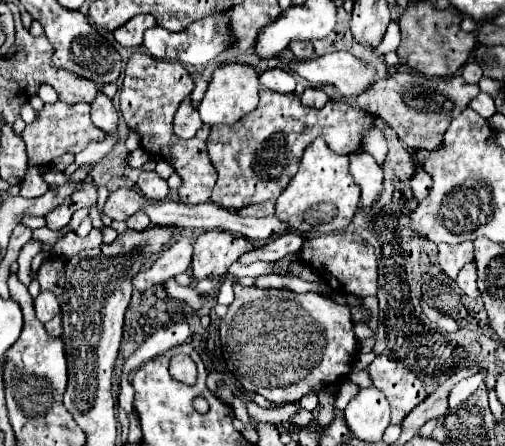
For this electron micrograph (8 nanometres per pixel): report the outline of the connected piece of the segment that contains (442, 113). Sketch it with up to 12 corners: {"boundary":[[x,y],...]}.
{"boundary":[[402,70],[354,106],[410,152],[436,150],[478,94],[462,76]]}

